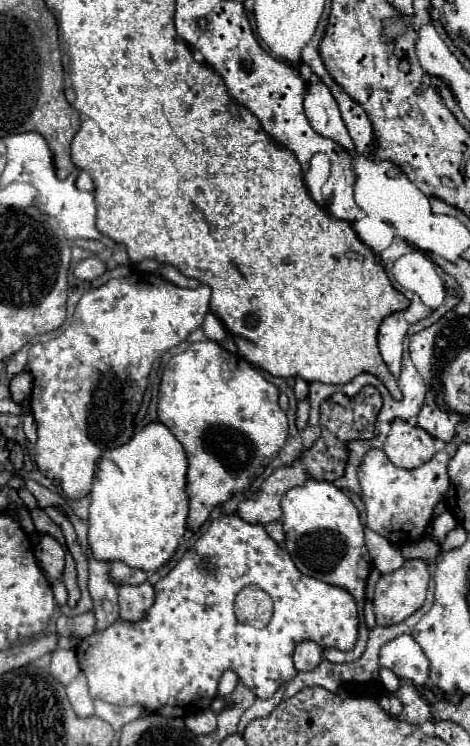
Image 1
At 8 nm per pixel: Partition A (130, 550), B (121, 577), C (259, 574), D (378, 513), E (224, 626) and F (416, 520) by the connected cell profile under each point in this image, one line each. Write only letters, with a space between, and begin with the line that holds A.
A
B
C E
D F

